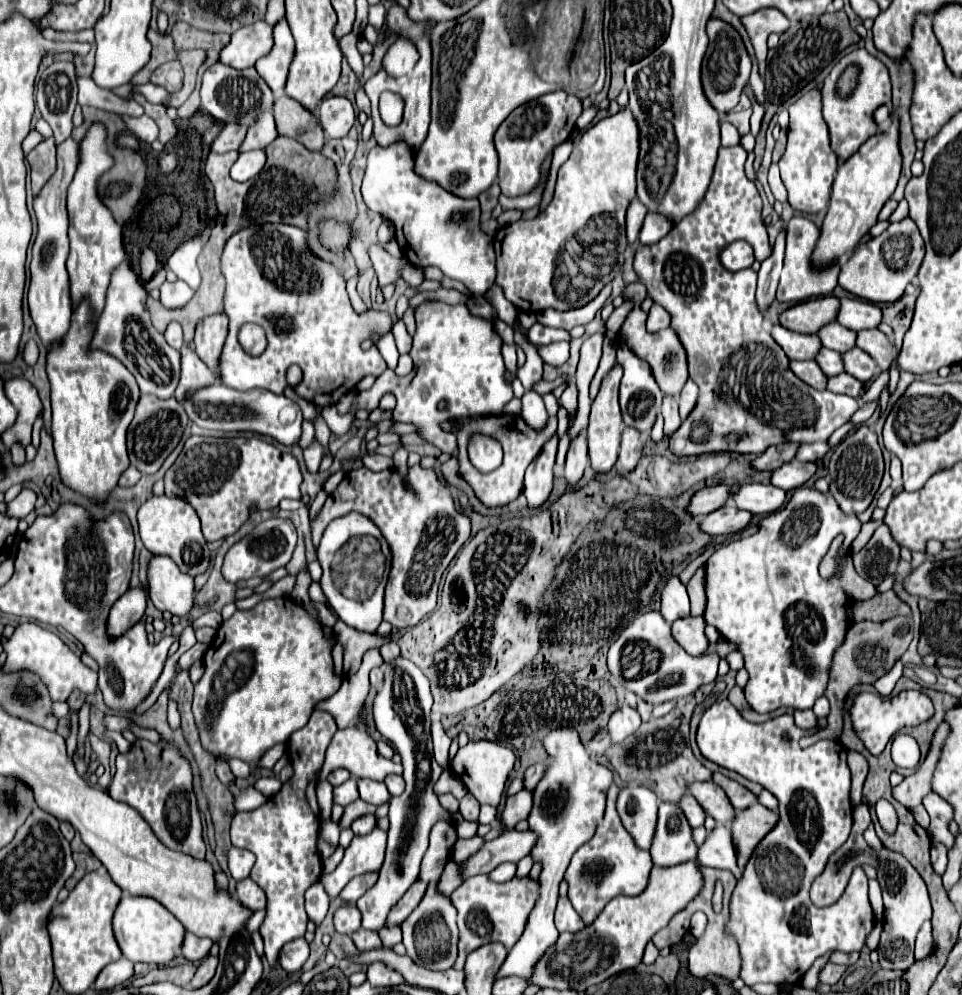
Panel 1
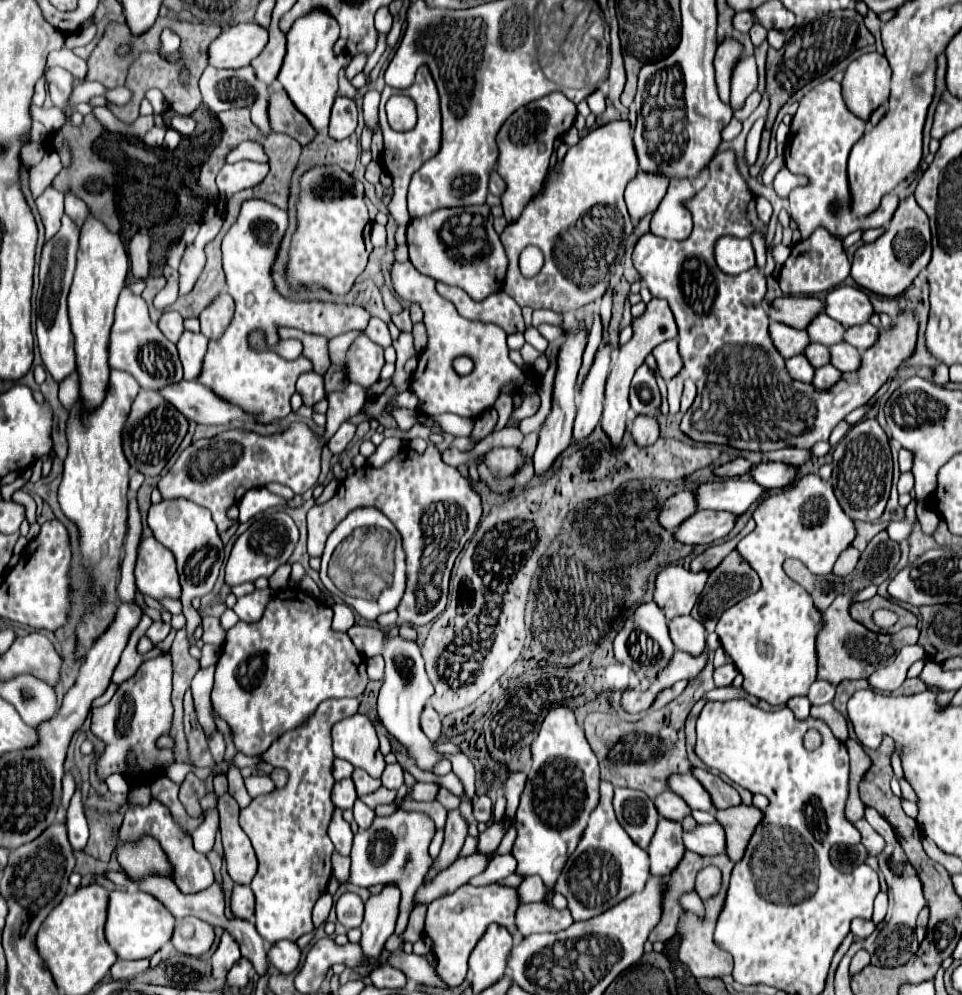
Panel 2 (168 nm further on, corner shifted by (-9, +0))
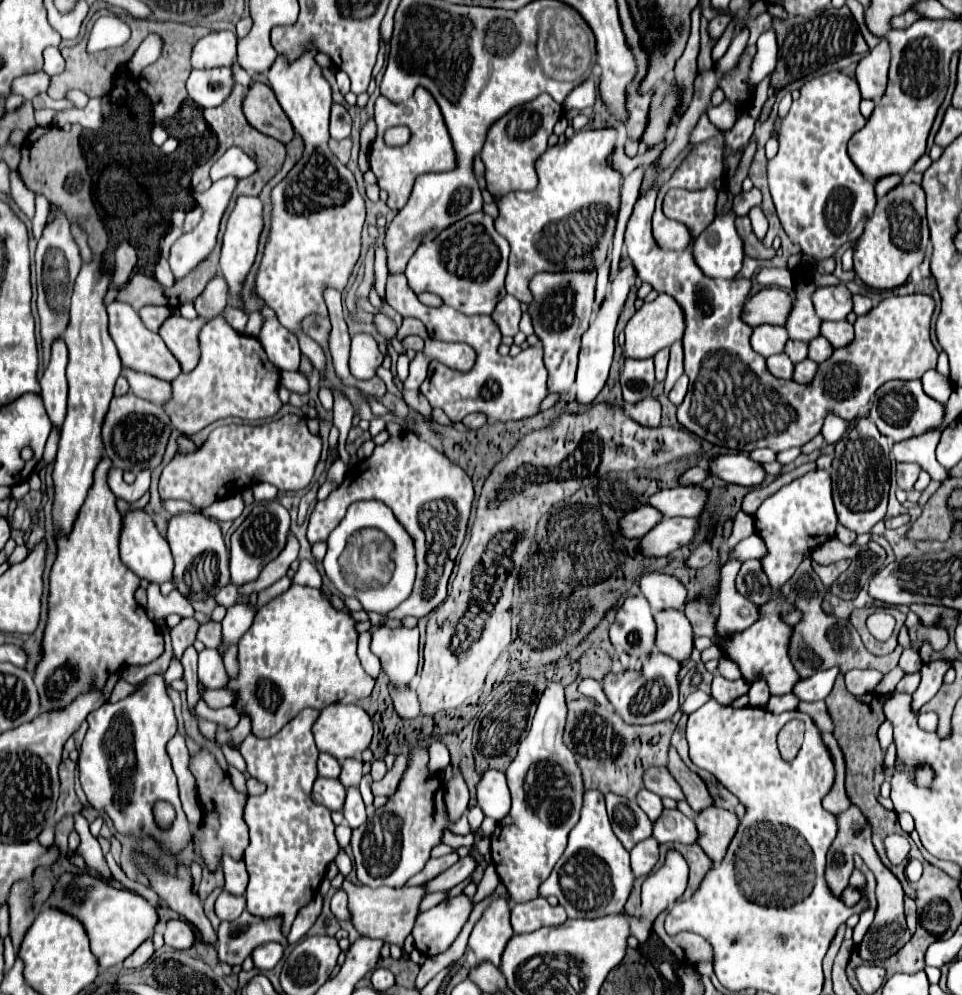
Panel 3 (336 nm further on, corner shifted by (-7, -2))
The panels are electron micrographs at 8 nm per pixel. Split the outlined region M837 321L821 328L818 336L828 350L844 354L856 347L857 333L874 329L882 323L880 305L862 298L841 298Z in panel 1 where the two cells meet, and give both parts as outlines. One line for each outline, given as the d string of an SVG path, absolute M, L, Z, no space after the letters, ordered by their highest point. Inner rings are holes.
M841 298L841 309L837 321L849 330L861 332L874 329L882 323L883 312L880 305L862 298Z
M836 321L821 328L818 336L824 348L834 350L837 353L844 354L856 347L857 332L849 330L849 328Z

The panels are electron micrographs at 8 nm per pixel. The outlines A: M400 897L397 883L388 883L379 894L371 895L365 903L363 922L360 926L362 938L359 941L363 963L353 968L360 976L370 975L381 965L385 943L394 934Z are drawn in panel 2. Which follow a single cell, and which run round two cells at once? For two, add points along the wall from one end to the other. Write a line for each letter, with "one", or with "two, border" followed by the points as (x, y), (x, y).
A: one

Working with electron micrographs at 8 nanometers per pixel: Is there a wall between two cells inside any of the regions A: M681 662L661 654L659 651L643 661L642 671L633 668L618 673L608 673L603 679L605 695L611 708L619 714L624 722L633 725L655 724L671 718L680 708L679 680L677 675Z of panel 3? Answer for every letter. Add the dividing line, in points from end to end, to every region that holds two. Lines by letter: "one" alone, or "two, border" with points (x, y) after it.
A: one

